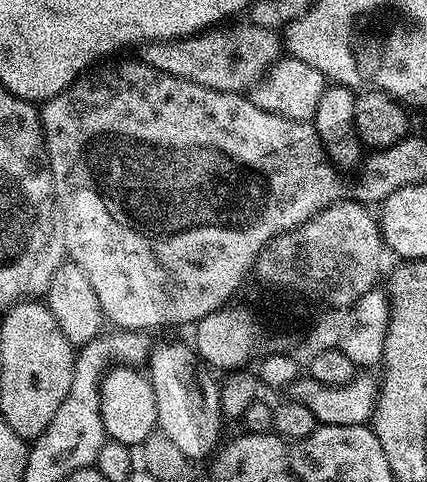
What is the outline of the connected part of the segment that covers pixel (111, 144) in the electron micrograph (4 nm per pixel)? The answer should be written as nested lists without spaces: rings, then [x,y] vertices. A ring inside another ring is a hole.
[[[143,61],[135,62],[109,62],[89,70],[75,79],[65,91],[47,100],[39,112],[48,168],[52,170],[52,186],[56,188],[58,211],[62,216],[67,258],[78,265],[82,273],[86,273],[90,286],[98,296],[98,305],[102,305],[104,318],[113,328],[153,333],[159,327],[172,327],[175,323],[195,325],[202,317],[219,311],[243,285],[244,278],[253,274],[256,259],[275,235],[302,225],[331,203],[339,203],[345,198],[346,191],[340,180],[341,172],[324,152],[322,141],[311,122],[303,123],[278,113],[266,113],[266,109],[258,109],[247,94],[215,91],[206,85],[162,73]]]

